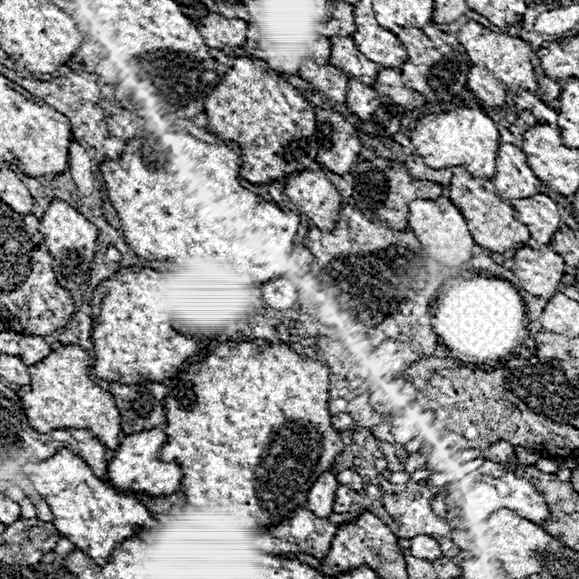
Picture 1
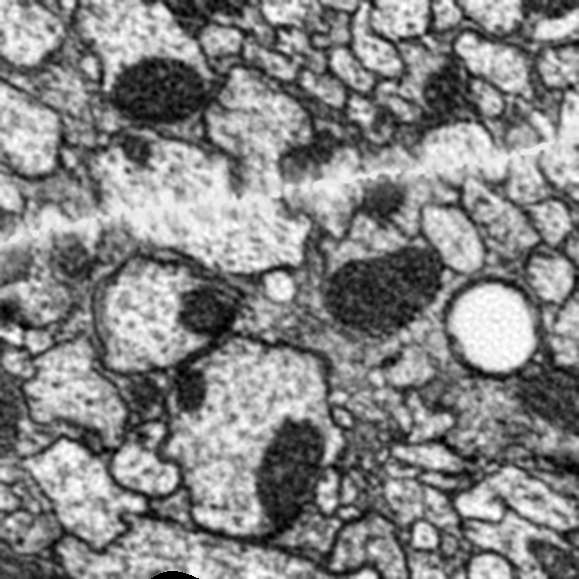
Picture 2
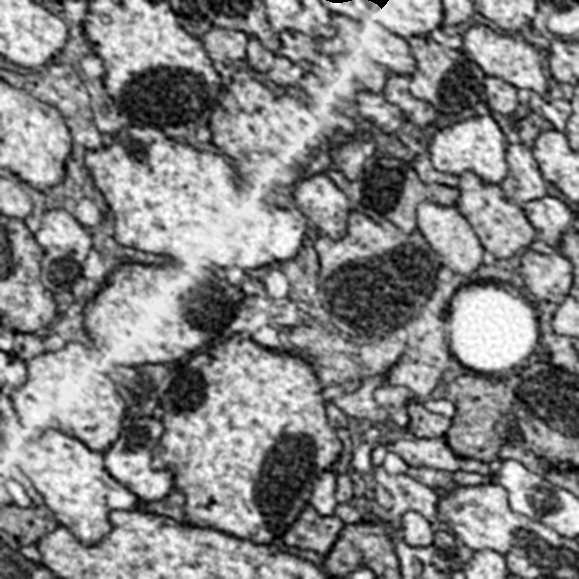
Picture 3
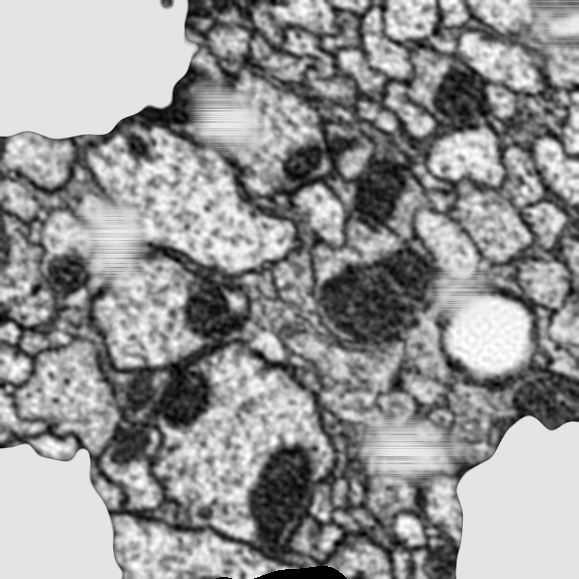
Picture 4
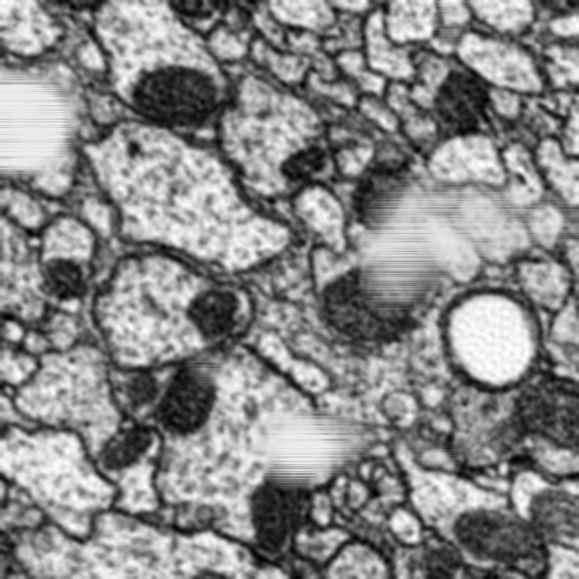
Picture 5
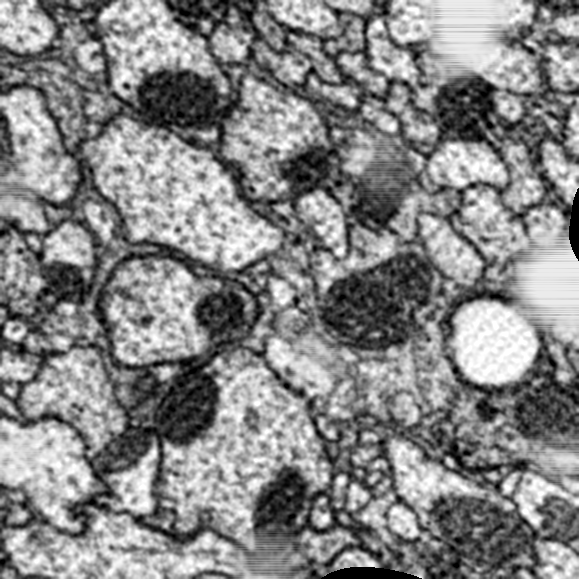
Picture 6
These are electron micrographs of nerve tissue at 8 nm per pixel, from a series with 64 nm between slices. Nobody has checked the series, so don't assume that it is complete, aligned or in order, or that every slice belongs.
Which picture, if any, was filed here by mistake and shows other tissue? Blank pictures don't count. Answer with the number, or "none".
none

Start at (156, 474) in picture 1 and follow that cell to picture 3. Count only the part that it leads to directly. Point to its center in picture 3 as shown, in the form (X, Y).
(129, 460)

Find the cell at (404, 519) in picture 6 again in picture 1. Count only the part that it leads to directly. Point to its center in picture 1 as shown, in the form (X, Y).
(423, 546)

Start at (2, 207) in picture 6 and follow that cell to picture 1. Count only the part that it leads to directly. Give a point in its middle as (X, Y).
(2, 183)

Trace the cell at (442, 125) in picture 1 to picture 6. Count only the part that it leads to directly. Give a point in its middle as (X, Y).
(456, 164)

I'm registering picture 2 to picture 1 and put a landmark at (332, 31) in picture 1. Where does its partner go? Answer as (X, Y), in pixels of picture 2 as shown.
(328, 39)

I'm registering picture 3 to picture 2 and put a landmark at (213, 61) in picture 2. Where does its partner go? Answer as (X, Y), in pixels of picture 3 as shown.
(217, 63)

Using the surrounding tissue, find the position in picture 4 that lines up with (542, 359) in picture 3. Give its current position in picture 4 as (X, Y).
(538, 363)

